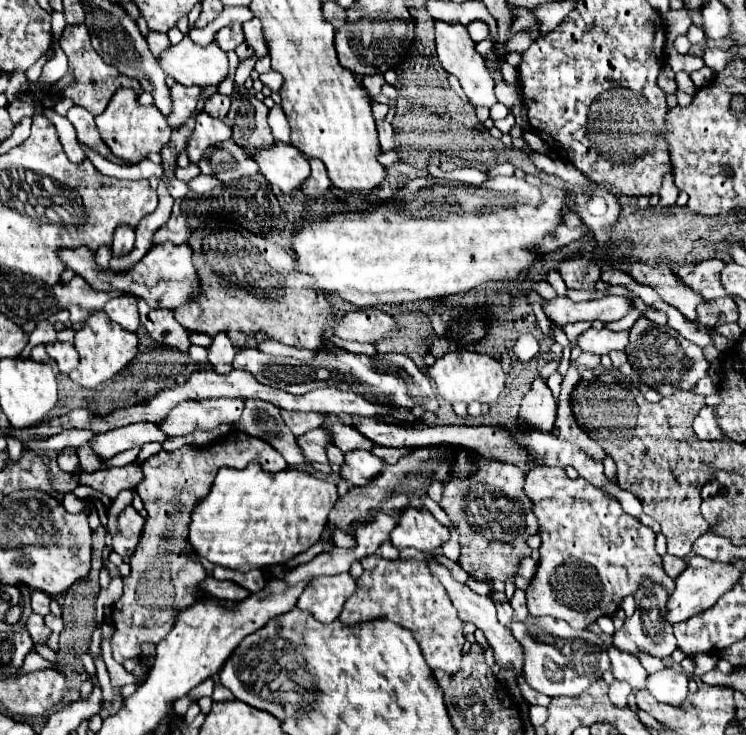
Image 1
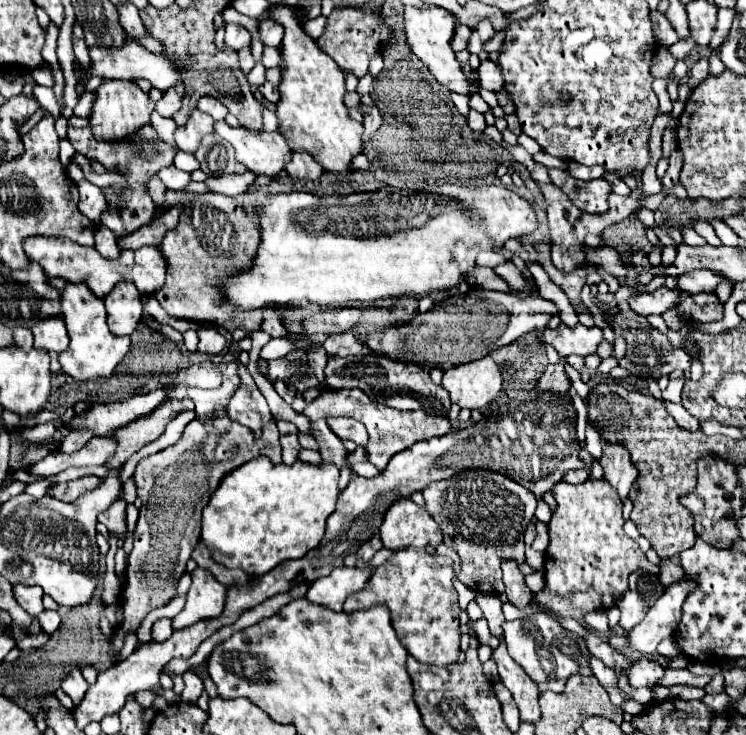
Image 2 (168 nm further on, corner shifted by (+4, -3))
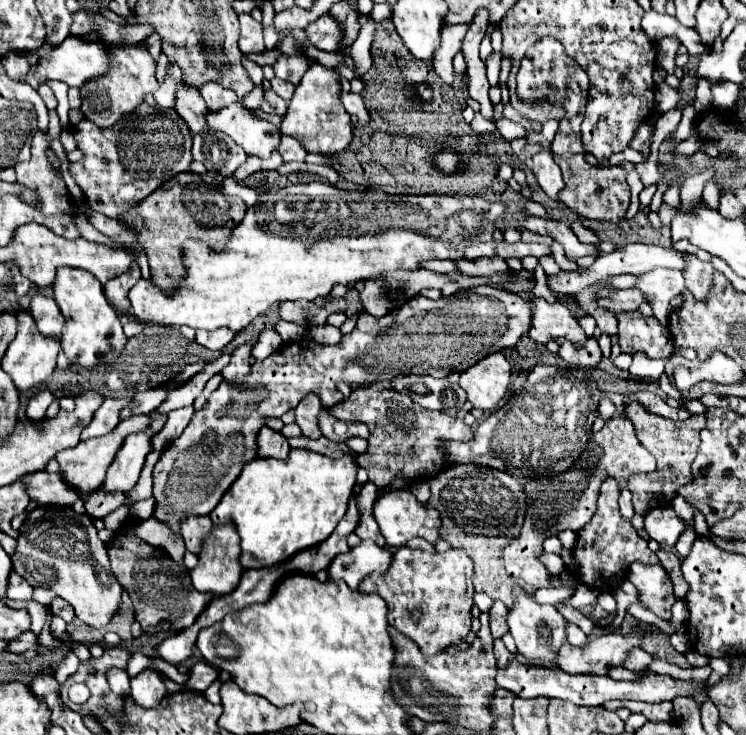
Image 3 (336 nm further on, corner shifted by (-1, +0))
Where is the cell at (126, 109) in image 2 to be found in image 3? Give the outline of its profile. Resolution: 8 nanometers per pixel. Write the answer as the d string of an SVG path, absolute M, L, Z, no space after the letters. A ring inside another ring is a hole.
M133 44L129 48L115 46L111 50L111 70L105 76L99 76L99 78L83 84L81 112L85 114L87 120L95 122L99 128L111 128L123 116L129 116L131 112L135 112L135 108L145 102L145 96L149 92L155 92L157 88L159 88L159 84L155 80L153 58L139 44Z

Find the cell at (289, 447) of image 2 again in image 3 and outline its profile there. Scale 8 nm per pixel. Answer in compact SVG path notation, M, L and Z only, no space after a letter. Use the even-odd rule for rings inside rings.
M261 428L259 432L259 456L261 458L287 458L289 452L291 452L291 446L287 442L287 438L277 432L277 430L271 430L271 428Z

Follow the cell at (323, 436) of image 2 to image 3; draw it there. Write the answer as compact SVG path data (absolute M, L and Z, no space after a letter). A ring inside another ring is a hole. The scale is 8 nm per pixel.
M311 392L297 404L295 422L301 426L303 436L307 436L311 440L321 438L321 432L319 432L319 412L321 410L323 410L323 406L321 406L319 396L315 396Z

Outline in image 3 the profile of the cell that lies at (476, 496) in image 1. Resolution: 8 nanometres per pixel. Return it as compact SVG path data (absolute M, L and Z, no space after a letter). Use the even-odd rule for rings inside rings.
M471 464L451 466L437 474L429 484L429 504L441 514L441 538L455 548L463 548L475 564L475 592L485 592L493 600L501 600L511 608L511 590L515 586L515 580L507 576L501 552L509 540L515 540L515 536L519 536L523 528L527 512L527 494L523 490L523 484L511 474L491 468L475 468ZM479 532L489 534L485 536Z

